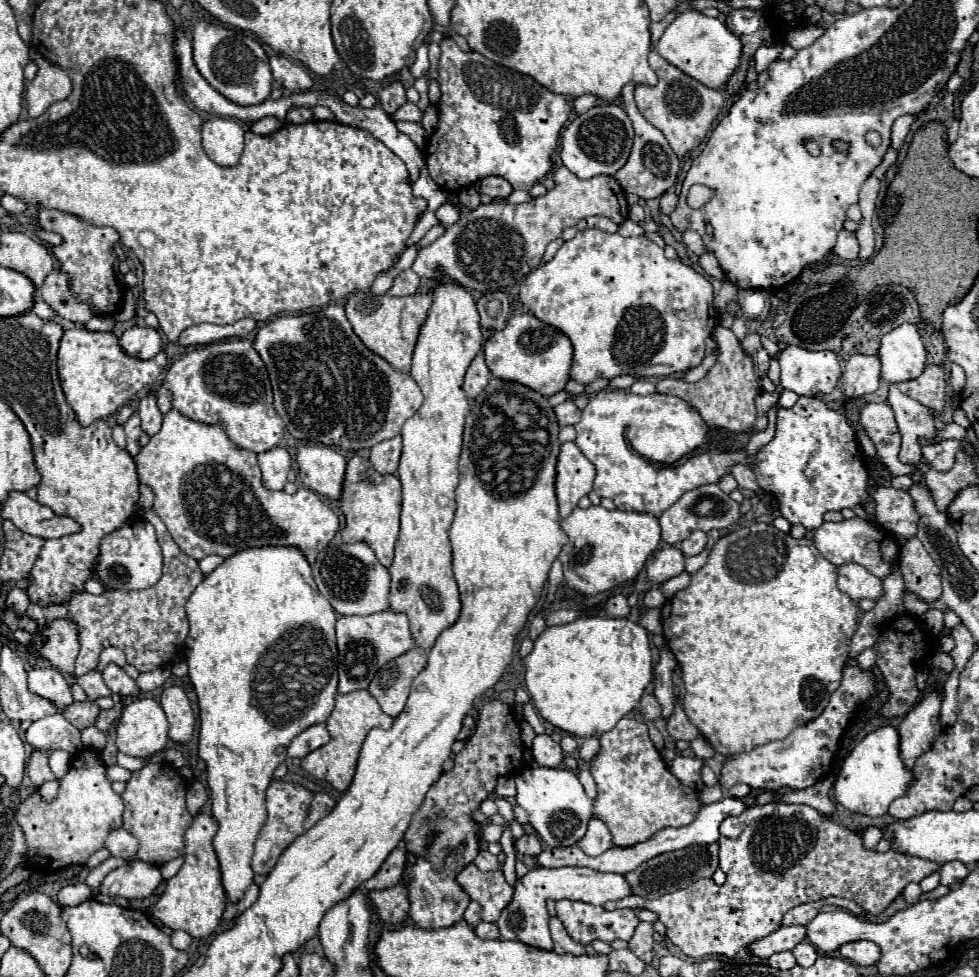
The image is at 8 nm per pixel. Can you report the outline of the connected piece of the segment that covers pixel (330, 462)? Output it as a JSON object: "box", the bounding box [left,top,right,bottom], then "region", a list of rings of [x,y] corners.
{"box":[296,446,346,500],"region":[[[300,446],[296,450],[300,482],[330,500],[340,498],[346,458],[328,446]]]}

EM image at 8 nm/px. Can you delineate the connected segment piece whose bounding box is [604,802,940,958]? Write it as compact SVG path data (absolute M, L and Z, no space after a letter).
M770 802L770 804L766 804L766 806L752 806L752 808L746 808L740 816L728 816L728 818L722 822L722 826L720 826L720 840L718 840L718 844L720 844L720 868L722 868L722 870L726 872L726 876L728 876L728 878L726 878L726 884L719 886L712 878L702 878L692 884L692 886L684 888L684 890L676 890L676 892L664 894L664 896L660 896L660 898L656 898L656 900L644 900L644 898L640 898L640 896L626 896L626 898L616 900L616 902L606 902L604 908L608 908L608 910L616 910L616 908L646 908L646 910L652 910L652 912L656 912L656 914L660 916L660 922L664 922L664 926L666 926L666 938L668 938L672 944L676 944L686 956L690 956L690 958L702 958L702 956L710 956L710 954L720 954L720 956L732 958L732 956L736 956L740 950L744 950L748 944L752 944L752 942L756 942L756 940L760 940L760 938L764 938L764 936L776 932L776 930L780 928L782 916L784 916L790 908L794 908L794 906L798 906L798 904L816 902L816 900L822 900L822 898L828 898L828 896L840 896L840 898L854 900L854 902L856 902L858 906L862 906L868 914L880 914L880 912L882 912L882 910L884 910L884 908L904 890L906 884L910 884L910 882L920 882L924 876L928 876L928 874L932 874L934 870L940 868L940 864L936 864L936 862L930 862L930 860L924 860L924 858L916 858L916 856L906 856L906 854L900 854L900 852L894 852L894 850L888 850L888 852L884 852L884 854L878 854L878 852L874 852L874 850L866 850L866 848L862 846L862 838L860 838L854 830L848 830L848 828L844 828L844 826L840 826L840 824L828 820L828 818L822 818L818 810L814 810L814 808L810 808L810 806L802 806L802 804L780 804L780 802Z

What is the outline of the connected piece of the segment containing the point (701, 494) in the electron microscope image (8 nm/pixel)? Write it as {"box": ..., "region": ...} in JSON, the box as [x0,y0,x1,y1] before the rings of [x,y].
{"box":[658,484,740,544],"region":[[[706,484],[696,490],[686,492],[658,520],[662,526],[662,540],[668,544],[676,544],[676,542],[682,542],[684,538],[688,538],[690,532],[694,532],[694,530],[702,530],[702,532],[708,532],[712,528],[722,530],[722,528],[728,528],[730,524],[734,524],[738,518],[740,518],[740,504],[734,502],[726,492],[722,492],[718,484]]]}

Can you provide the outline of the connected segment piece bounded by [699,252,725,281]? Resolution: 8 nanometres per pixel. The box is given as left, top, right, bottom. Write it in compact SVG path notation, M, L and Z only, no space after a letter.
M706 252L702 254L699 257L699 264L703 268L705 273L710 277L721 281L725 277L720 265L718 264L718 261L712 253Z

